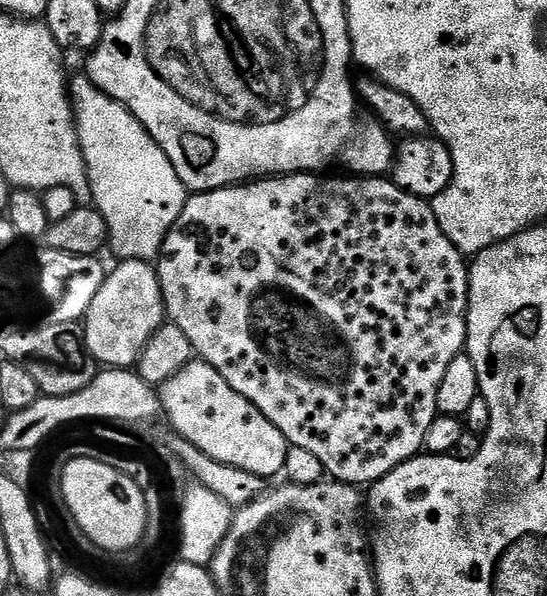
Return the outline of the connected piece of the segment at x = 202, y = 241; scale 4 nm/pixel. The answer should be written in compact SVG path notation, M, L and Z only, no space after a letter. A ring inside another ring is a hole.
M295 172L292 176L274 176L272 178L258 178L252 182L235 184L231 188L220 188L214 192L199 192L190 195L183 206L183 214L171 226L167 238L161 247L161 255L155 261L159 286L163 294L166 317L191 338L191 346L194 353L206 364L210 364L243 398L247 398L252 404L265 415L294 448L308 450L310 454L316 454L319 462L323 462L326 473L332 479L340 480L343 484L354 486L372 486L381 480L391 470L395 470L403 462L412 460L425 447L427 430L431 430L431 422L437 419L437 399L439 398L439 385L443 382L443 374L447 374L447 366L455 357L465 352L465 339L467 338L467 318L469 317L469 264L462 252L443 234L439 222L433 213L433 205L428 199L420 196L412 196L404 192L398 184L393 183L389 178L366 178L352 174L314 174L312 172Z

